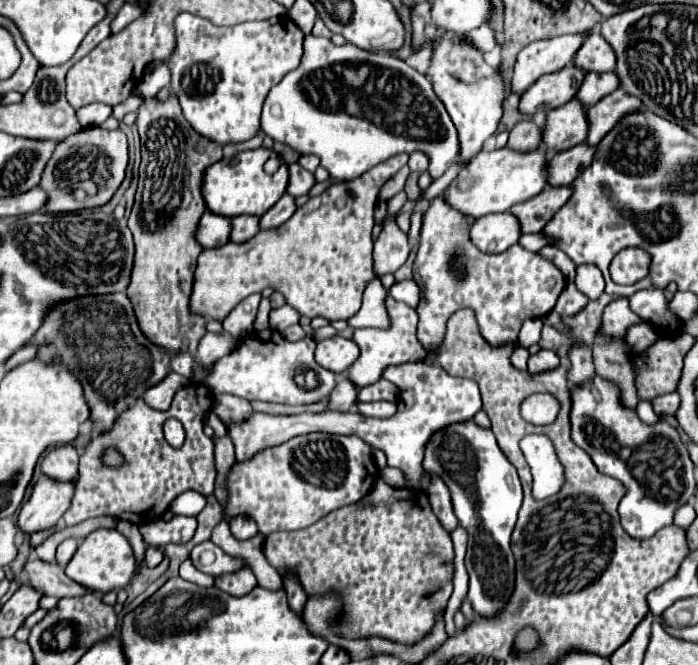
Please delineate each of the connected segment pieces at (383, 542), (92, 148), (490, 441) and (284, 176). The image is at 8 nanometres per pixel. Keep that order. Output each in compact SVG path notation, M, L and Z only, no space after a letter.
M382 479L376 481L368 497L354 505L336 509L324 519L306 527L304 531L272 533L264 539L262 551L268 563L282 575L288 569L298 571L302 587L308 595L340 591L344 597L342 615L336 631L344 637L390 637L402 643L414 643L434 625L434 611L446 607L452 595L454 577L454 549L448 531L440 527L440 521L432 513L424 491L412 491L408 487L390 487Z
M92 127L66 137L56 147L40 181L40 187L50 195L50 201L44 205L44 213L74 213L108 203L124 179L126 165L128 143L122 131Z
M474 421L456 423L450 425L438 433L432 435L432 439L426 445L426 457L424 457L424 469L434 471L442 477L442 481L448 485L452 495L454 513L460 521L460 525L468 531L468 553L466 553L466 569L470 575L470 587L468 587L468 601L472 603L474 611L478 615L494 615L504 607L508 597L514 589L514 555L510 549L510 535L516 523L518 509L522 505L522 487L518 473L514 465L506 459L506 455L500 451L494 433L490 429L478 427Z
M258 147L252 151L236 153L234 157L224 157L212 167L206 169L204 175L204 201L212 213L224 215L224 217L236 217L236 215L264 215L286 191L288 185L288 165L282 163L280 169L274 175L268 175L264 171L264 163L270 159L272 151L266 147Z

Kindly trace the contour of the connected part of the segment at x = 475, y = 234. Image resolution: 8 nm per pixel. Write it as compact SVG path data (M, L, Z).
M512 213L480 217L470 231L474 245L484 253L502 253L516 245L520 235L520 223Z

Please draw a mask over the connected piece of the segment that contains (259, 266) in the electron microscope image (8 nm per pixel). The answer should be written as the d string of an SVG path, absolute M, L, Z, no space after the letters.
M400 153L352 181L334 183L322 195L298 207L284 227L260 231L244 243L230 241L214 249L204 249L194 275L192 311L222 321L244 297L272 287L280 291L288 305L298 309L300 315L310 319L326 317L330 321L350 319L360 309L366 283L374 279L370 235L380 187L392 179L406 161L408 155Z

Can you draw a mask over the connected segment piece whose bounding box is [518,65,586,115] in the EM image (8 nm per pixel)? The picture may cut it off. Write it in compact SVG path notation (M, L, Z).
M568 65L556 73L548 73L540 77L528 91L520 97L518 109L526 115L534 115L538 111L550 111L564 103L568 103L580 89L586 71L580 67Z

